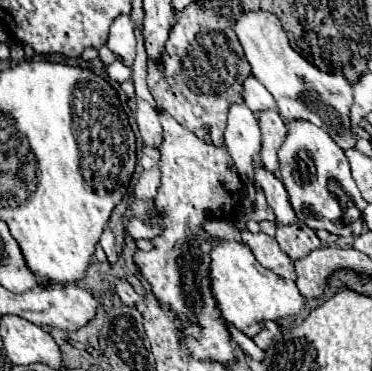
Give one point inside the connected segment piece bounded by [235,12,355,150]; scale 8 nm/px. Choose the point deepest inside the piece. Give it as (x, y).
(303, 92)

